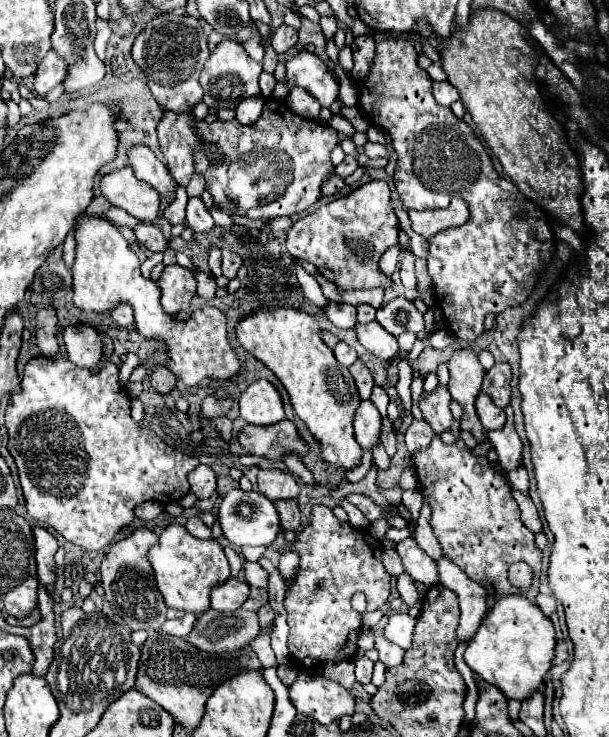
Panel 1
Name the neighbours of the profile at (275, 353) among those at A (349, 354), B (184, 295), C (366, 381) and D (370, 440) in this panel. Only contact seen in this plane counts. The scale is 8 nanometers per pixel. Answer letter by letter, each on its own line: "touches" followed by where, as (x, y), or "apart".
A: touches (337, 360)
B: apart
C: touches (355, 384)
D: touches (353, 427)

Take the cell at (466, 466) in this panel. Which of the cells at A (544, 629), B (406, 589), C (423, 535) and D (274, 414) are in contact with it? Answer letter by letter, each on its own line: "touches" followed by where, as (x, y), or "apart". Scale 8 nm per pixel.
A: touches (527, 598)
B: apart
C: touches (431, 526)
D: apart

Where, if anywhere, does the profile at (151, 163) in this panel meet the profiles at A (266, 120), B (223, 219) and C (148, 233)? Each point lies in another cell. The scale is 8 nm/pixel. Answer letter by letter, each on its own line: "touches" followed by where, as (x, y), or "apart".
A: touches (170, 173)
B: apart
C: apart

